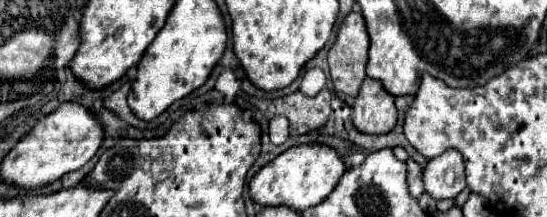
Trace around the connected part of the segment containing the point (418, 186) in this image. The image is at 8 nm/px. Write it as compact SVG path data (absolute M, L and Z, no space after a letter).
M415 160L407 162L407 186L409 192L413 194L413 198L419 198L425 190L423 190L423 170L419 168L419 164Z

